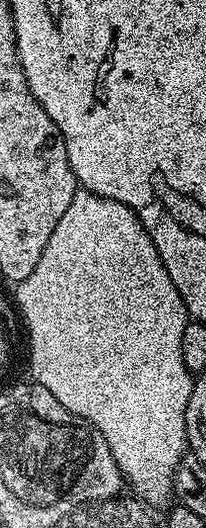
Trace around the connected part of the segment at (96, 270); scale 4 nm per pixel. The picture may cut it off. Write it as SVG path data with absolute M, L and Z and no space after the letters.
M77 190L74 201L62 213L62 221L54 225L54 233L50 233L50 241L46 241L46 249L42 249L42 257L38 257L38 265L34 265L34 273L21 281L16 290L16 303L24 314L24 323L28 326L28 343L32 346L31 378L42 384L67 411L74 413L79 419L98 429L102 437L106 437L106 445L110 445L110 453L114 453L114 461L118 469L122 469L125 484L131 494L145 504L164 503L173 498L172 482L180 464L180 458L188 447L186 433L186 409L188 408L188 392L190 390L190 373L186 363L182 361L182 333L190 322L190 316L178 289L174 289L174 281L170 281L170 273L166 273L166 265L162 265L162 257L158 257L158 249L154 249L154 241L150 241L150 233L138 221L138 217L126 205L89 191Z

